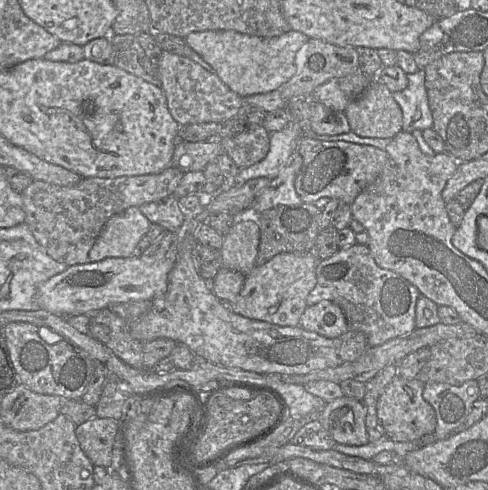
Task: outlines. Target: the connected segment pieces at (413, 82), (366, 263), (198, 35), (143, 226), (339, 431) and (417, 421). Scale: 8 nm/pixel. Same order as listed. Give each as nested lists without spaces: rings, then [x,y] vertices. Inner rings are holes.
[[[425,70],[407,74],[408,85],[402,91],[392,95],[403,114],[402,131],[411,133],[414,130],[424,130],[433,127],[433,116],[425,86]]]
[[[356,243],[319,260],[316,285],[307,296],[307,305],[322,300],[337,304],[346,317],[349,330],[363,333],[369,347],[375,347],[416,329],[419,295],[418,289],[398,273],[378,266],[366,245]]]
[[[234,30],[198,31],[185,37],[187,44],[241,98],[277,90],[292,78],[298,72],[298,65],[300,66],[301,57],[298,58],[297,52],[308,40],[307,35],[295,30],[272,38],[246,35]]]
[[[130,207],[112,216],[104,225],[101,233],[88,254],[88,262],[98,262],[106,258],[131,257],[151,222],[139,207]]]
[[[342,396],[325,404],[319,421],[340,444],[361,446],[369,442],[366,408],[362,401]]]
[[[397,374],[387,385],[376,407],[381,436],[395,442],[409,442],[434,432],[436,414],[433,407],[423,398],[424,384],[418,378],[405,379]]]

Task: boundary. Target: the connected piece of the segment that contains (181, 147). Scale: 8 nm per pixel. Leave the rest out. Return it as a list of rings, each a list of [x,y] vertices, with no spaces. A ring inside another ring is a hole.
[[[221,140],[179,141],[174,148],[172,167],[184,173],[203,171],[208,163],[216,161],[222,153]]]

